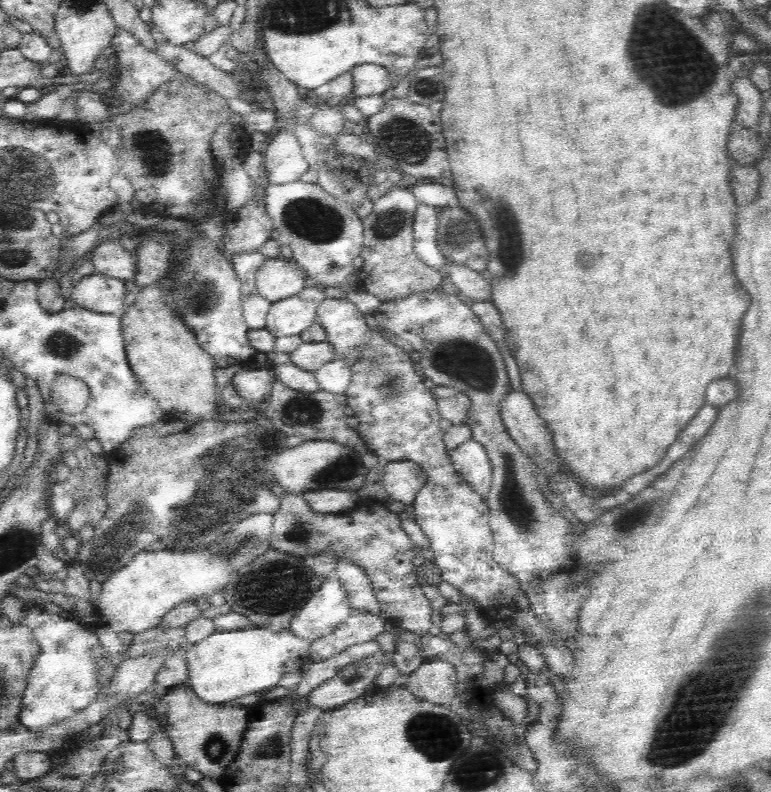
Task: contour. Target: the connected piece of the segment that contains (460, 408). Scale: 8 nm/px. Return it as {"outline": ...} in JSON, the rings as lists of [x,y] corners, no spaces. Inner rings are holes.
{"outline":[[[445,381],[438,386],[430,385],[430,389],[439,406],[441,418],[450,420],[453,425],[468,422],[468,412],[472,403],[466,393],[450,387]]]}

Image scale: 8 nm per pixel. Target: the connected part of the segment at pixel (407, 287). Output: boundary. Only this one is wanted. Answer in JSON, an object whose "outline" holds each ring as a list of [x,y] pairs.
{"outline":[[[392,187],[373,203],[372,212],[362,219],[363,245],[359,256],[364,259],[364,264],[358,270],[356,286],[382,301],[399,299],[414,293],[438,292],[442,286],[442,278],[444,277],[442,274],[445,272],[421,262],[412,248],[414,246],[412,224],[414,224],[414,212],[416,212],[418,203],[413,192],[408,188]]]}

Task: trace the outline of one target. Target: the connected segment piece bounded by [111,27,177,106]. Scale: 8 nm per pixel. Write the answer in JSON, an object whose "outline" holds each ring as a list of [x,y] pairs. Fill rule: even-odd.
{"outline":[[[120,27],[111,43],[112,51],[116,53],[117,68],[120,70],[120,77],[115,88],[118,92],[118,100],[124,104],[142,106],[146,99],[164,82],[168,82],[176,74],[177,70],[170,66],[156,51],[145,48],[130,31]]]}

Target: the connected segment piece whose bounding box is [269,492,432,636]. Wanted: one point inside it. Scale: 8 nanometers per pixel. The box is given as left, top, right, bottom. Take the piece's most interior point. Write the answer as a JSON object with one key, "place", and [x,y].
{"place":[370,536]}

